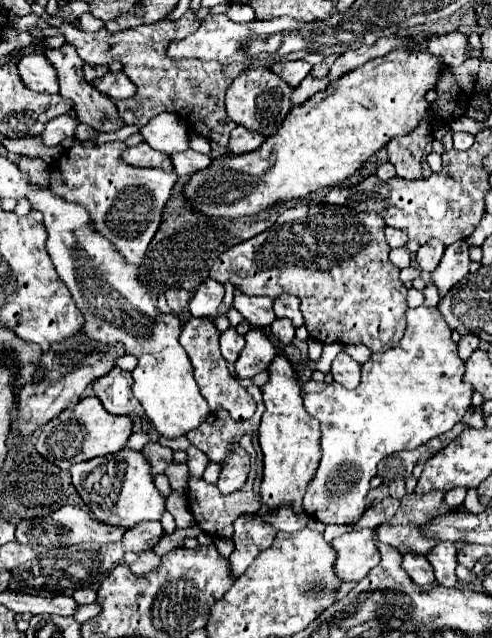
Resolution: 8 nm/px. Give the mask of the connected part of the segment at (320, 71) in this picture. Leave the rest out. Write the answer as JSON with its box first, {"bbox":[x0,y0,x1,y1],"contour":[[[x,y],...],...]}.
{"bbox":[310,55,339,77],"contour":[[[339,55],[326,56],[320,65],[314,65],[314,67],[312,67],[312,73],[310,73],[310,75],[312,75],[312,77],[324,77],[338,57]]]}

